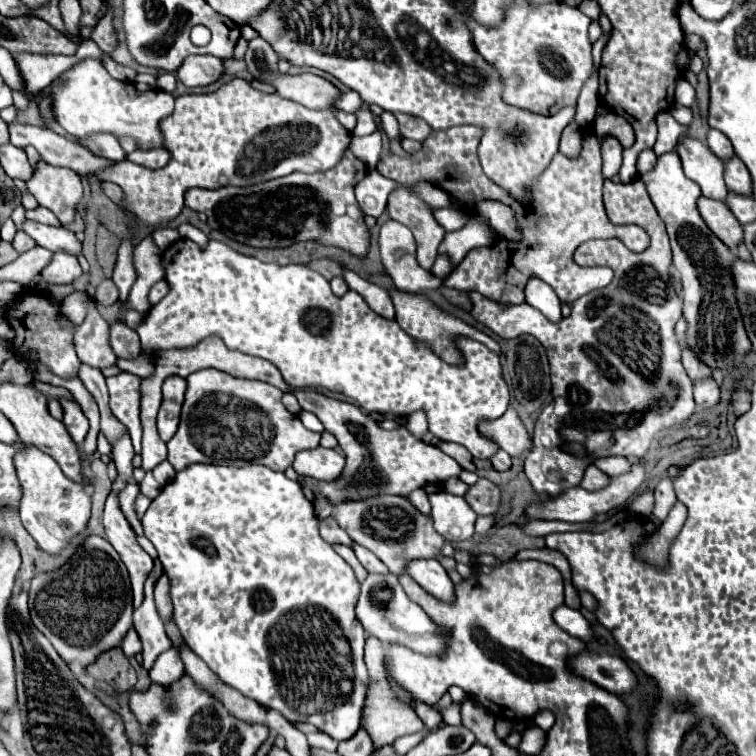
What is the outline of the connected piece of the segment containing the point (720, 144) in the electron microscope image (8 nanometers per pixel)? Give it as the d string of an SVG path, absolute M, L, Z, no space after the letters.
M711 129L711 131L709 131L709 137L707 137L707 145L709 145L709 149L711 149L721 161L729 161L729 159L733 157L731 141L729 141L721 131Z

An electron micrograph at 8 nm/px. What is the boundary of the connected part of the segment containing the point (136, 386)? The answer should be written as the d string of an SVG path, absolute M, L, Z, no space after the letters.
M119 373L107 377L109 387L109 407L111 413L129 429L135 453L141 451L141 423L139 423L139 403L141 403L141 377L131 373Z

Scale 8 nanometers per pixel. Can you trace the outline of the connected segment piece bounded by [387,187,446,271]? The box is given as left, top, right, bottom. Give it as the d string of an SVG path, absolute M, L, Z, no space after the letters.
M399 187L389 195L389 215L391 219L407 225L417 241L417 259L423 269L431 269L437 257L439 243L446 231L433 219L433 207L423 203L419 197Z

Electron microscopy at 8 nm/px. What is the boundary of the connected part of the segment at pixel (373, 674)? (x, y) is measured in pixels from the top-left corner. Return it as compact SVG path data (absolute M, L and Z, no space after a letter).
M369 637L365 643L365 663L369 669L369 693L367 693L367 703L365 703L365 711L363 711L363 719L361 725L367 729L367 733L371 735L375 749L393 743L397 737L409 735L409 733L417 733L425 729L425 723L419 719L419 715L415 713L415 709L411 705L405 705L397 699L397 695L391 691L387 675L385 675L385 659L383 659L383 645L377 645L375 637Z

